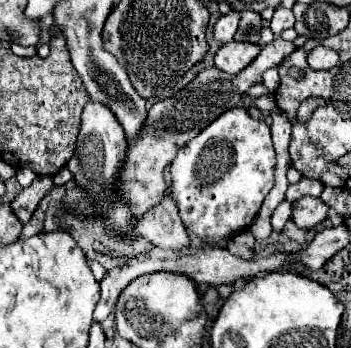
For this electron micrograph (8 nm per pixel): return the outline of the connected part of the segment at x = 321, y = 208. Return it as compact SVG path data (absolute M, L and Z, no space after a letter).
M301 197L293 203L293 223L301 229L313 229L327 217L329 207L317 197Z

